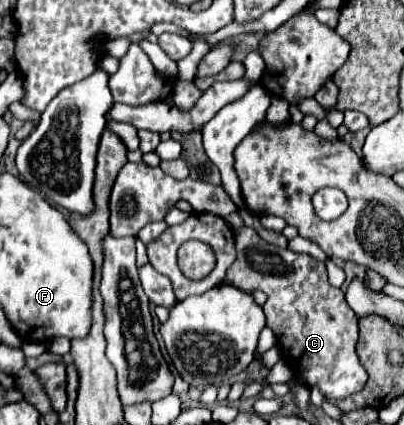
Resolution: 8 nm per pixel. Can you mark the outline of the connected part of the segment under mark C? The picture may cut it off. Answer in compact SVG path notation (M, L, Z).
M242 227L236 231L236 243L238 243L238 259L230 267L224 281L242 291L248 291L248 293L254 289L262 289L268 295L268 301L264 305L266 325L274 331L282 359L290 363L290 367L294 371L294 379L302 381L310 389L312 387L320 389L320 393L326 399L346 399L346 397L356 395L358 391L362 391L368 381L368 375L356 355L358 315L346 303L344 291L330 285L326 265L310 255L294 253L290 249L280 249L272 243L266 243L250 227Z

